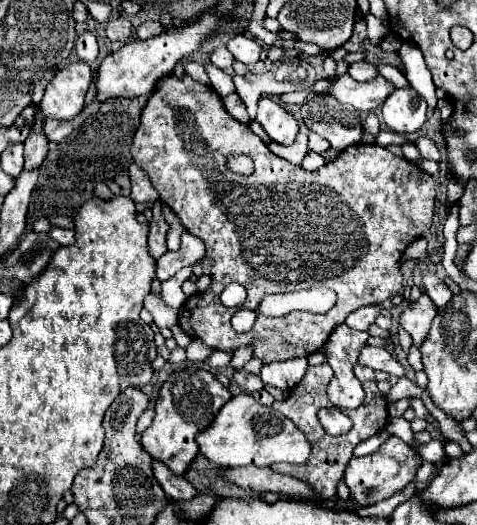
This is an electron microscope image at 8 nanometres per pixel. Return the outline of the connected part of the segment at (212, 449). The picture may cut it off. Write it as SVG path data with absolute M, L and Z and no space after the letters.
M247 393L231 397L217 413L211 427L197 435L197 443L201 455L219 467L269 467L273 463L305 465L311 453L309 439L301 433L301 429L297 429L297 425L293 425L293 421L289 421L289 417L277 413L273 407L257 403Z

